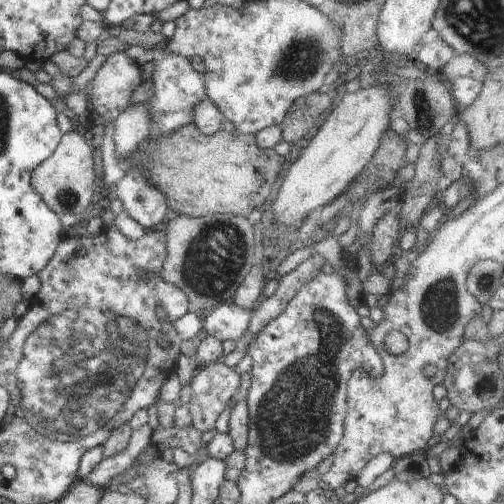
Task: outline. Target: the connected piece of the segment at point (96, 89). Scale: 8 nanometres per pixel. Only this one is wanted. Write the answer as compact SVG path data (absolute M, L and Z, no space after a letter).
M125 52L107 56L90 82L88 101L99 121L113 122L129 105L129 99L143 81L140 67Z

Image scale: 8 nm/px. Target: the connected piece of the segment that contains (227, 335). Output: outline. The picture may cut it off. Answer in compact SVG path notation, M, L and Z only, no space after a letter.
M223 303L203 320L203 329L220 343L233 340L238 343L246 334L253 310L235 303Z

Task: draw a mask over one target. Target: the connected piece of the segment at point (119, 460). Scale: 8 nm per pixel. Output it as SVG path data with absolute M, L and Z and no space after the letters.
M126 448L117 456L104 458L88 474L86 481L105 490L111 480L129 470L137 462L138 452L138 448Z

